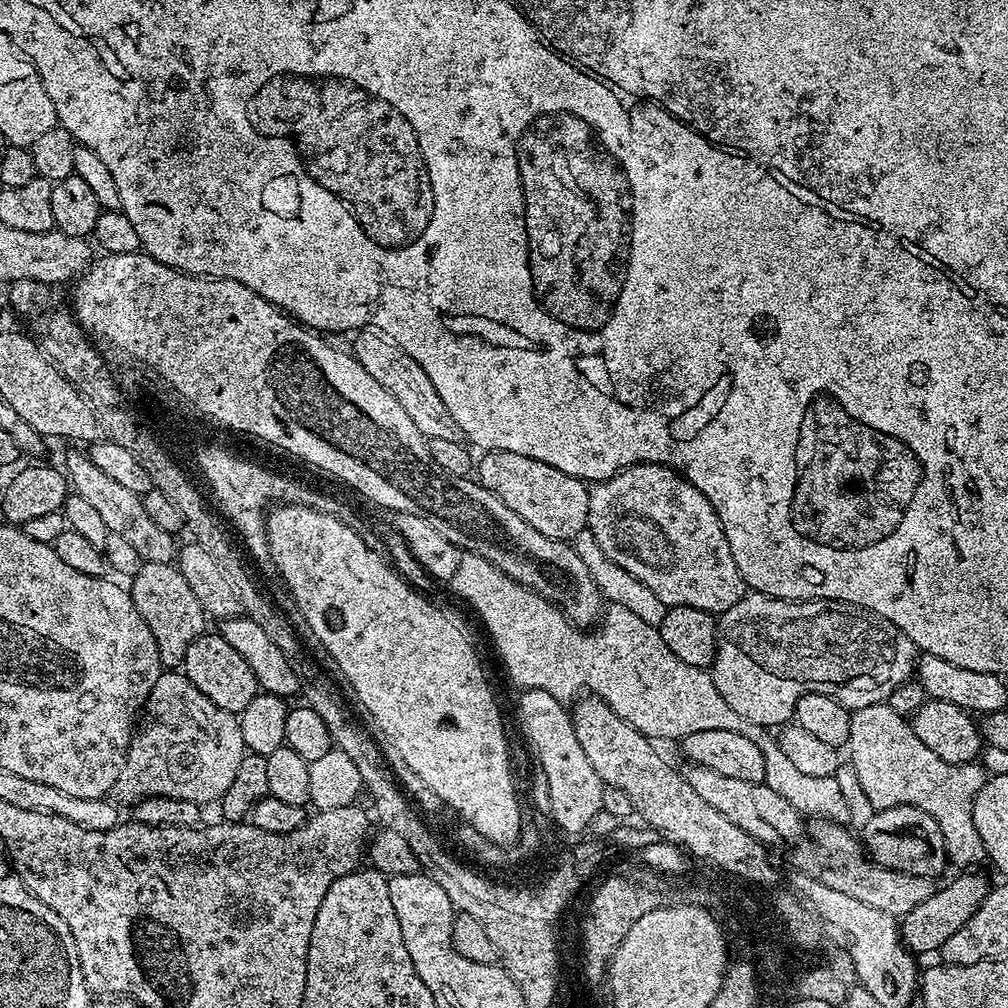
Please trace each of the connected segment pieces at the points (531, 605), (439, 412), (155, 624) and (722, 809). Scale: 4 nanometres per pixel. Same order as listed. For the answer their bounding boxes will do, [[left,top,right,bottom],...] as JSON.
[[450,554,763,742],[354,327,464,440],[130,563,206,670],[682,763,805,846]]

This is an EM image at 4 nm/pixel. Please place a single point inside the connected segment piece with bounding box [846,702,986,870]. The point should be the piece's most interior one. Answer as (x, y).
(895, 768)

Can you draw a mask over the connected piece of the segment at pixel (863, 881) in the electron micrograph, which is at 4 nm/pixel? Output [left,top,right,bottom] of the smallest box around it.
[795,819,934,918]

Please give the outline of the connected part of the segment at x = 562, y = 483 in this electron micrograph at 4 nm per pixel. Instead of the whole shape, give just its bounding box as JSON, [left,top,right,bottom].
[475,452,589,542]

